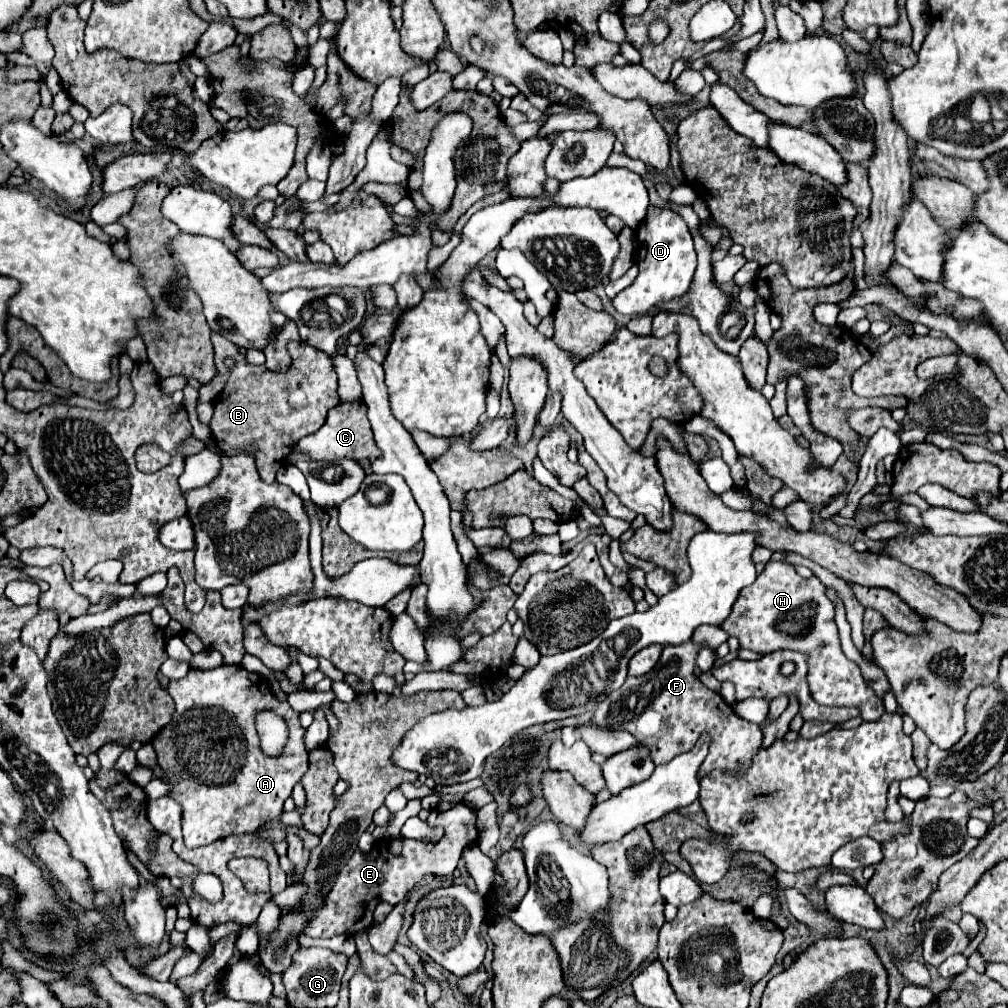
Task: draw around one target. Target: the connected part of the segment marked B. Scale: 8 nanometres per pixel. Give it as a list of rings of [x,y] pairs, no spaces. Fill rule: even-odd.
[[[212,334],[212,344],[216,348],[216,368],[218,374],[224,372],[224,360],[226,358],[234,358],[236,360],[236,368],[230,372],[230,380],[226,384],[226,388],[218,394],[216,404],[214,404],[214,416],[210,420],[210,428],[214,432],[214,440],[216,446],[220,450],[224,450],[228,456],[236,454],[236,452],[252,452],[254,454],[254,462],[256,468],[260,472],[260,478],[264,482],[274,482],[274,476],[280,468],[284,467],[287,461],[287,455],[292,450],[292,446],[308,436],[314,434],[324,422],[326,422],[326,412],[330,408],[334,408],[336,404],[340,404],[340,396],[338,396],[338,378],[334,372],[334,364],[332,364],[332,356],[310,348],[306,342],[290,342],[290,354],[294,358],[292,366],[288,368],[288,372],[272,372],[264,366],[254,368],[246,362],[246,358],[238,352],[238,346],[230,344],[230,340],[226,340],[224,336]]]

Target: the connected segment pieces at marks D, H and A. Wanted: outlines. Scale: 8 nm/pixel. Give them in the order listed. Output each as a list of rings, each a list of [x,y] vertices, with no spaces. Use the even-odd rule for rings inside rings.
[[[648,208],[644,224],[638,228],[638,266],[640,274],[632,286],[622,290],[614,300],[614,308],[620,314],[636,316],[652,310],[658,302],[678,298],[690,286],[696,268],[696,250],[692,234],[680,214],[666,208]]]
[[[770,560],[764,568],[764,572],[758,576],[758,580],[746,588],[742,588],[738,600],[734,602],[734,608],[730,616],[724,620],[722,628],[740,640],[740,648],[748,648],[754,652],[774,652],[774,650],[796,650],[808,654],[808,684],[812,690],[812,696],[818,704],[826,706],[858,706],[860,716],[864,720],[878,720],[884,714],[884,702],[874,694],[874,690],[864,682],[860,668],[856,662],[848,660],[840,648],[838,640],[838,628],[834,622],[834,610],[832,602],[826,596],[826,586],[814,576],[814,578],[802,578],[794,566],[786,562],[774,562]]]
[[[222,664],[214,670],[192,668],[186,678],[170,680],[168,694],[176,702],[174,720],[160,730],[158,738],[152,740],[152,746],[158,754],[162,770],[166,774],[176,774],[180,778],[180,782],[170,784],[170,788],[172,798],[182,804],[182,832],[186,846],[206,846],[232,834],[252,832],[260,824],[278,818],[282,814],[284,800],[292,794],[294,784],[304,776],[308,768],[308,750],[304,746],[306,730],[300,726],[298,712],[294,712],[288,702],[280,702],[274,698],[266,678],[250,674],[242,666]],[[262,708],[270,708],[288,720],[290,740],[286,744],[286,752],[278,756],[278,760],[262,756],[262,750],[258,748],[258,734],[254,732],[254,712],[260,712]]]

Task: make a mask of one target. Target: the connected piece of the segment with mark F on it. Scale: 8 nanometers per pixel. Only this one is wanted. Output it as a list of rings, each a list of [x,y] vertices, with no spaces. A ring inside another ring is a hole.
[[[688,640],[686,644],[664,644],[662,656],[652,672],[644,676],[628,676],[622,688],[610,692],[594,714],[594,722],[606,728],[622,728],[638,738],[652,752],[654,764],[666,764],[674,756],[694,748],[702,732],[710,732],[712,746],[702,764],[702,776],[714,768],[734,768],[742,772],[750,764],[750,756],[762,746],[760,726],[740,718],[718,692],[708,690],[694,674],[696,656],[704,644]]]

